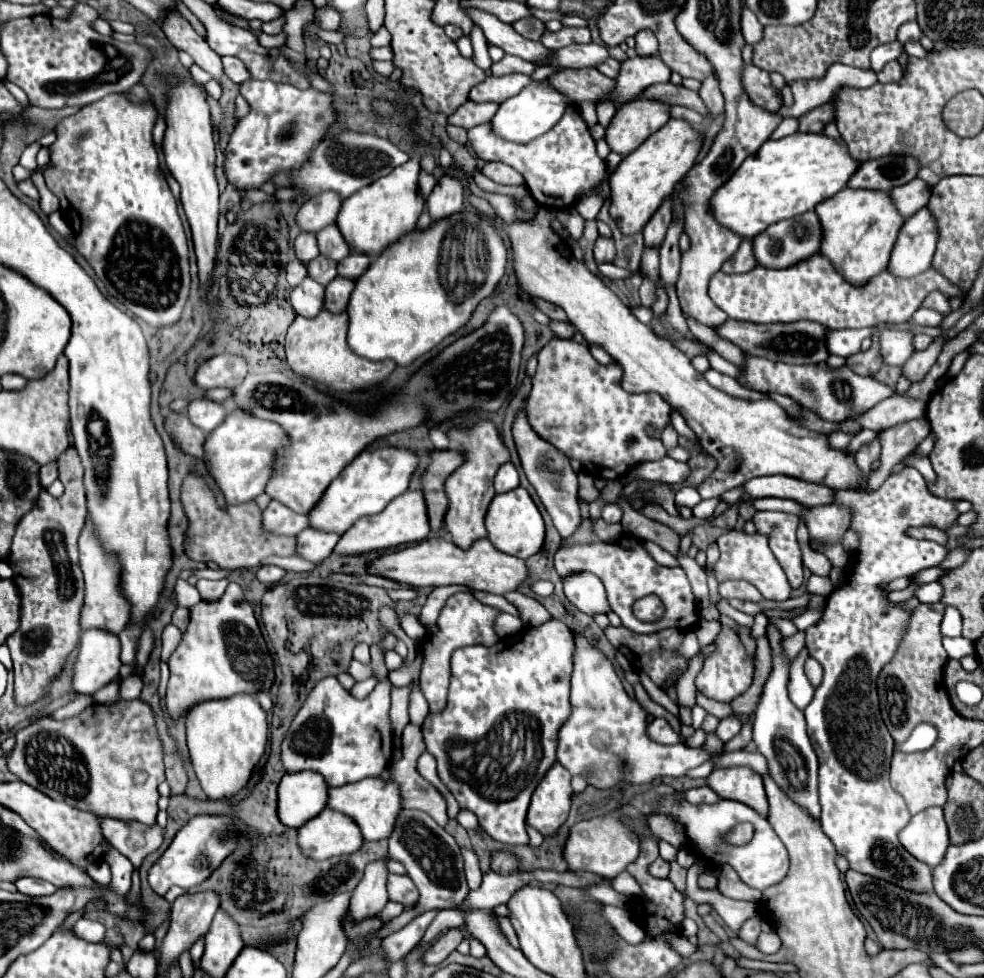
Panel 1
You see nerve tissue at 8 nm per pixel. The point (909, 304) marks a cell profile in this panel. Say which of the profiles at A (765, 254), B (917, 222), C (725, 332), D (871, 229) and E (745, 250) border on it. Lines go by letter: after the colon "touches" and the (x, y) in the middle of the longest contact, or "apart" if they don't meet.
A: touches (787, 266)
B: touches (907, 277)
C: touches (779, 322)
D: touches (843, 275)
E: touches (738, 273)

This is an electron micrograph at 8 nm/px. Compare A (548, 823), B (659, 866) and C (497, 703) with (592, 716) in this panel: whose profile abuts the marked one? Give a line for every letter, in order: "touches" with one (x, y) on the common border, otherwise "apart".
A: touches (564, 767)
B: apart
C: touches (569, 698)

